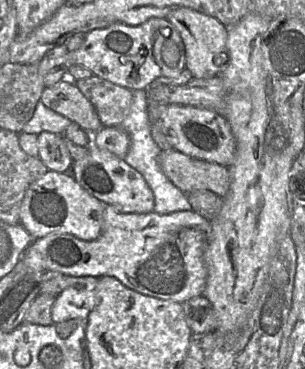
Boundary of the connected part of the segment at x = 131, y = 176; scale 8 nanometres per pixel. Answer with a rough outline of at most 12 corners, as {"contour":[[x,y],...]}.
{"contour":[[91,144],[73,162],[83,189],[124,213],[153,212],[142,174]]}

